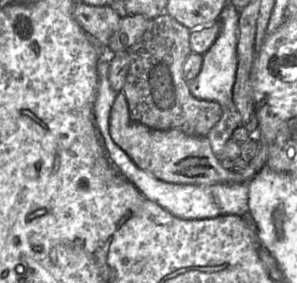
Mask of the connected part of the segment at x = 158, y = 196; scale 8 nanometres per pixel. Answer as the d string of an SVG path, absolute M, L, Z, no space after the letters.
M108 56L101 58L97 66L98 88L94 102L94 123L106 154L115 168L130 181L147 199L158 204L172 215L182 219L208 219L220 215L243 216L248 213L248 183L178 184L157 179L140 169L129 156L115 144L110 136L109 117L117 92L109 82Z

